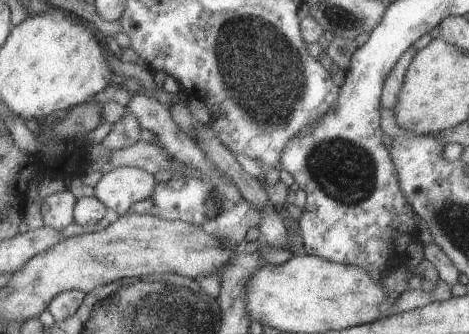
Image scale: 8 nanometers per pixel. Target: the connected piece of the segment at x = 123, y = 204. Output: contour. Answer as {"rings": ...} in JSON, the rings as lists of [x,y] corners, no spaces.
{"rings":[[[115,167],[93,186],[95,197],[120,216],[127,214],[137,202],[149,199],[158,181],[141,168]]]}

